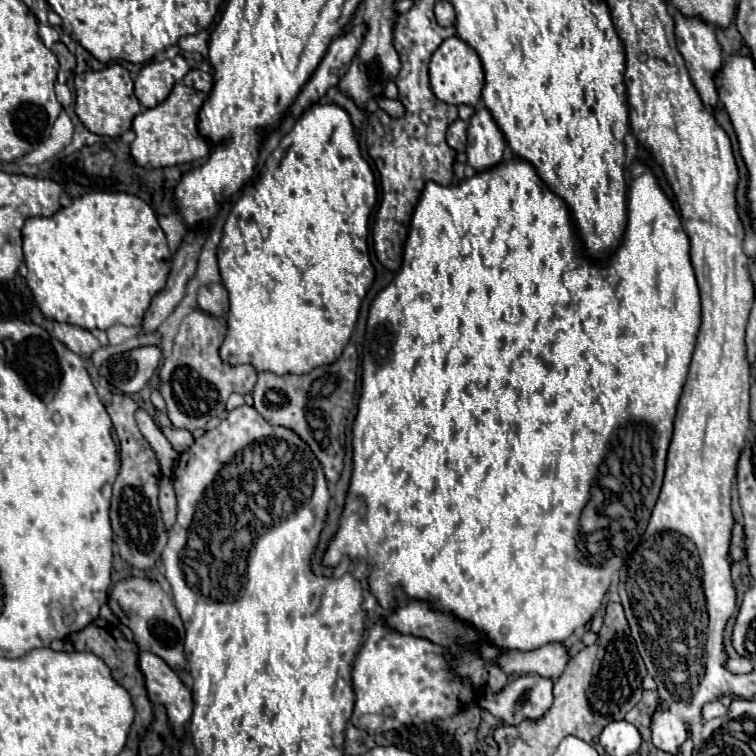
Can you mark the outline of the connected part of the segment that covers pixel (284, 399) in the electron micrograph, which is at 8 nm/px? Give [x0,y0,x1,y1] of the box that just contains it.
[252,343,358,485]

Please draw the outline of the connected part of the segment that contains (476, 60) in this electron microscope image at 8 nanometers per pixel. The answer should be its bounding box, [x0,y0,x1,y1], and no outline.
[428,37,484,107]

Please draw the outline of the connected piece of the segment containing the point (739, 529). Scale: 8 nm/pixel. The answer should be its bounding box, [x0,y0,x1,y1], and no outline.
[730,513,746,563]

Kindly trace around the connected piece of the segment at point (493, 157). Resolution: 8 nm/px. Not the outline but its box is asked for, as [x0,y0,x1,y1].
[466,107,506,171]

